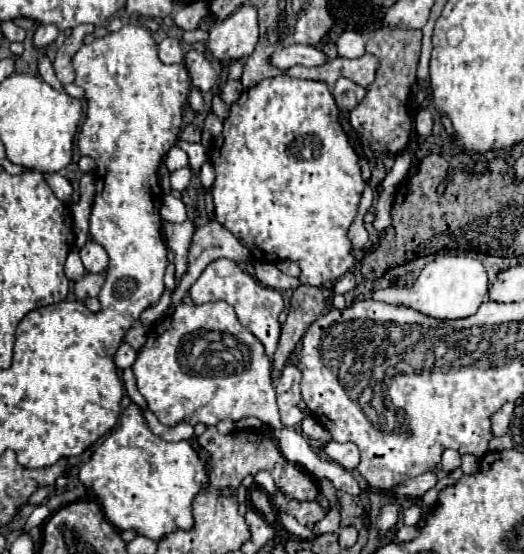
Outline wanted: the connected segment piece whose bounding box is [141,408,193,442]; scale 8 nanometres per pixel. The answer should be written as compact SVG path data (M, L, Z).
M143 408L141 414L143 414L149 430L151 430L155 436L167 440L167 442L181 442L181 440L189 440L189 438L193 436L193 428L191 428L189 424L185 424L185 422L181 422L181 424L177 424L177 426L165 426L165 424L161 424L161 422L157 420L157 416L155 416L151 410L145 410L145 408Z

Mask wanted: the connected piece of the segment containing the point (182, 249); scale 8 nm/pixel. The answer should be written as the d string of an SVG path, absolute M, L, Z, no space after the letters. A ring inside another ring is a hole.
M191 220L183 222L183 224L171 224L171 222L163 222L163 234L165 234L165 242L167 246L175 252L175 280L181 280L183 274L187 272L187 262L189 262L189 246L191 246L191 238L195 232L195 224Z

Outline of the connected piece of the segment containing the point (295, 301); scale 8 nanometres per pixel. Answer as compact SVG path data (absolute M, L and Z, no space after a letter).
M305 284L295 288L293 298L291 298L289 316L281 328L281 340L279 340L279 348L275 352L273 378L279 378L281 370L285 368L287 360L291 358L295 346L301 342L303 334L323 312L323 306L325 306L325 298L323 298L321 288L305 286Z

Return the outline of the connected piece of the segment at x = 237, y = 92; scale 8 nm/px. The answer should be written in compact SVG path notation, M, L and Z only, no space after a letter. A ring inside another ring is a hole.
M227 80L225 82L225 86L221 88L221 92L219 92L219 96L221 96L221 100L225 102L225 104L235 104L237 100L239 100L239 96L243 94L243 84L239 82L239 80Z

